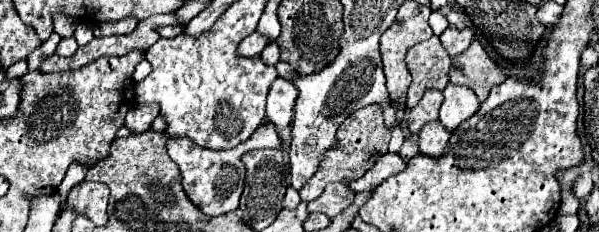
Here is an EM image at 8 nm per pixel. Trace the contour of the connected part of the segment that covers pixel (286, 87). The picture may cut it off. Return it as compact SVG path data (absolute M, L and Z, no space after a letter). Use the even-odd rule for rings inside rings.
M276 78L272 82L268 96L266 96L266 116L278 130L288 128L288 124L294 116L296 98L298 98L298 90L292 80Z

